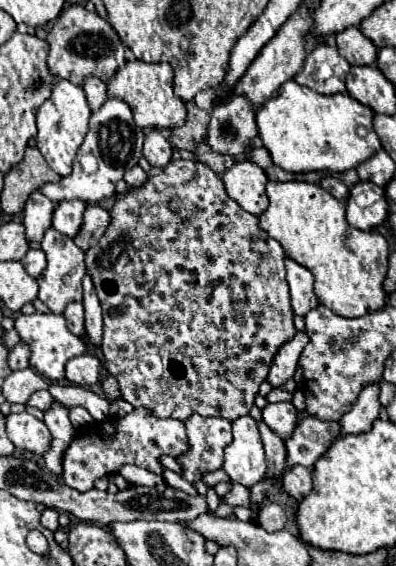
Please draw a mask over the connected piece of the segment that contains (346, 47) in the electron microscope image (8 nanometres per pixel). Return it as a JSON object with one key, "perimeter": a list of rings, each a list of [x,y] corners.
{"perimeter":[[[347,27],[337,33],[337,49],[351,65],[373,65],[379,51],[359,27]]]}

